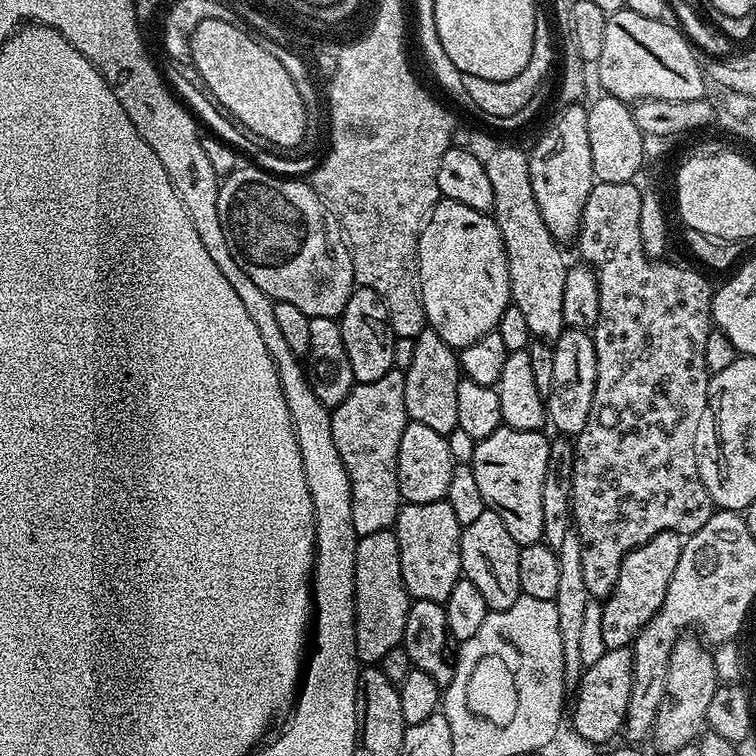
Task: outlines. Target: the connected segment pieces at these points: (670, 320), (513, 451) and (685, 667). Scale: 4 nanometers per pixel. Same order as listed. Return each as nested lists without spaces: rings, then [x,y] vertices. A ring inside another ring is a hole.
[[[606,182],[605,184],[593,183],[590,190],[590,198],[586,200],[586,210],[582,214],[580,223],[579,259],[587,264],[598,278],[598,290],[600,291],[600,309],[598,310],[598,322],[591,329],[590,335],[596,351],[596,389],[592,395],[592,409],[588,415],[586,426],[574,440],[574,470],[572,471],[572,522],[574,531],[580,536],[580,543],[584,545],[582,550],[582,582],[586,582],[586,590],[589,597],[598,598],[603,602],[614,590],[618,582],[618,570],[622,566],[622,558],[638,546],[642,546],[650,538],[657,536],[659,532],[679,532],[691,534],[702,530],[706,522],[712,517],[714,505],[710,494],[704,485],[702,467],[696,461],[696,439],[700,436],[700,423],[704,420],[704,411],[708,408],[708,382],[710,373],[706,366],[706,338],[714,331],[712,322],[712,293],[713,285],[708,285],[708,280],[703,276],[703,271],[695,272],[692,268],[679,268],[676,264],[666,264],[659,259],[647,256],[642,248],[642,239],[639,233],[639,214],[642,211],[642,192],[636,189],[635,183]]]
[[[501,426],[490,434],[490,438],[476,441],[474,458],[471,466],[474,470],[474,479],[478,482],[478,490],[482,490],[485,505],[506,522],[506,530],[510,530],[510,538],[520,545],[541,543],[544,531],[542,530],[542,482],[546,482],[546,462],[550,458],[548,449],[549,437],[544,437],[543,431],[530,432],[528,430],[514,430]]]
[[[681,635],[672,647],[664,679],[664,697],[656,708],[656,721],[650,737],[658,751],[675,754],[682,750],[682,746],[697,743],[698,737],[705,731],[710,702],[717,687],[713,653],[695,635]]]

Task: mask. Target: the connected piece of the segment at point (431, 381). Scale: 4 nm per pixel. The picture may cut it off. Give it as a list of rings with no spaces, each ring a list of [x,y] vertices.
[[[425,330],[415,339],[414,362],[403,369],[406,390],[406,410],[409,421],[430,426],[438,434],[447,437],[458,422],[458,386],[462,379],[457,353],[438,334]]]

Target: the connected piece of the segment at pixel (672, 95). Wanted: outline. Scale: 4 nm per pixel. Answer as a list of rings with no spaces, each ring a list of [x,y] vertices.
[[[622,7],[609,15],[602,58],[595,61],[596,76],[605,93],[625,102],[642,100],[703,100],[706,72],[687,36],[667,19],[642,18]]]

